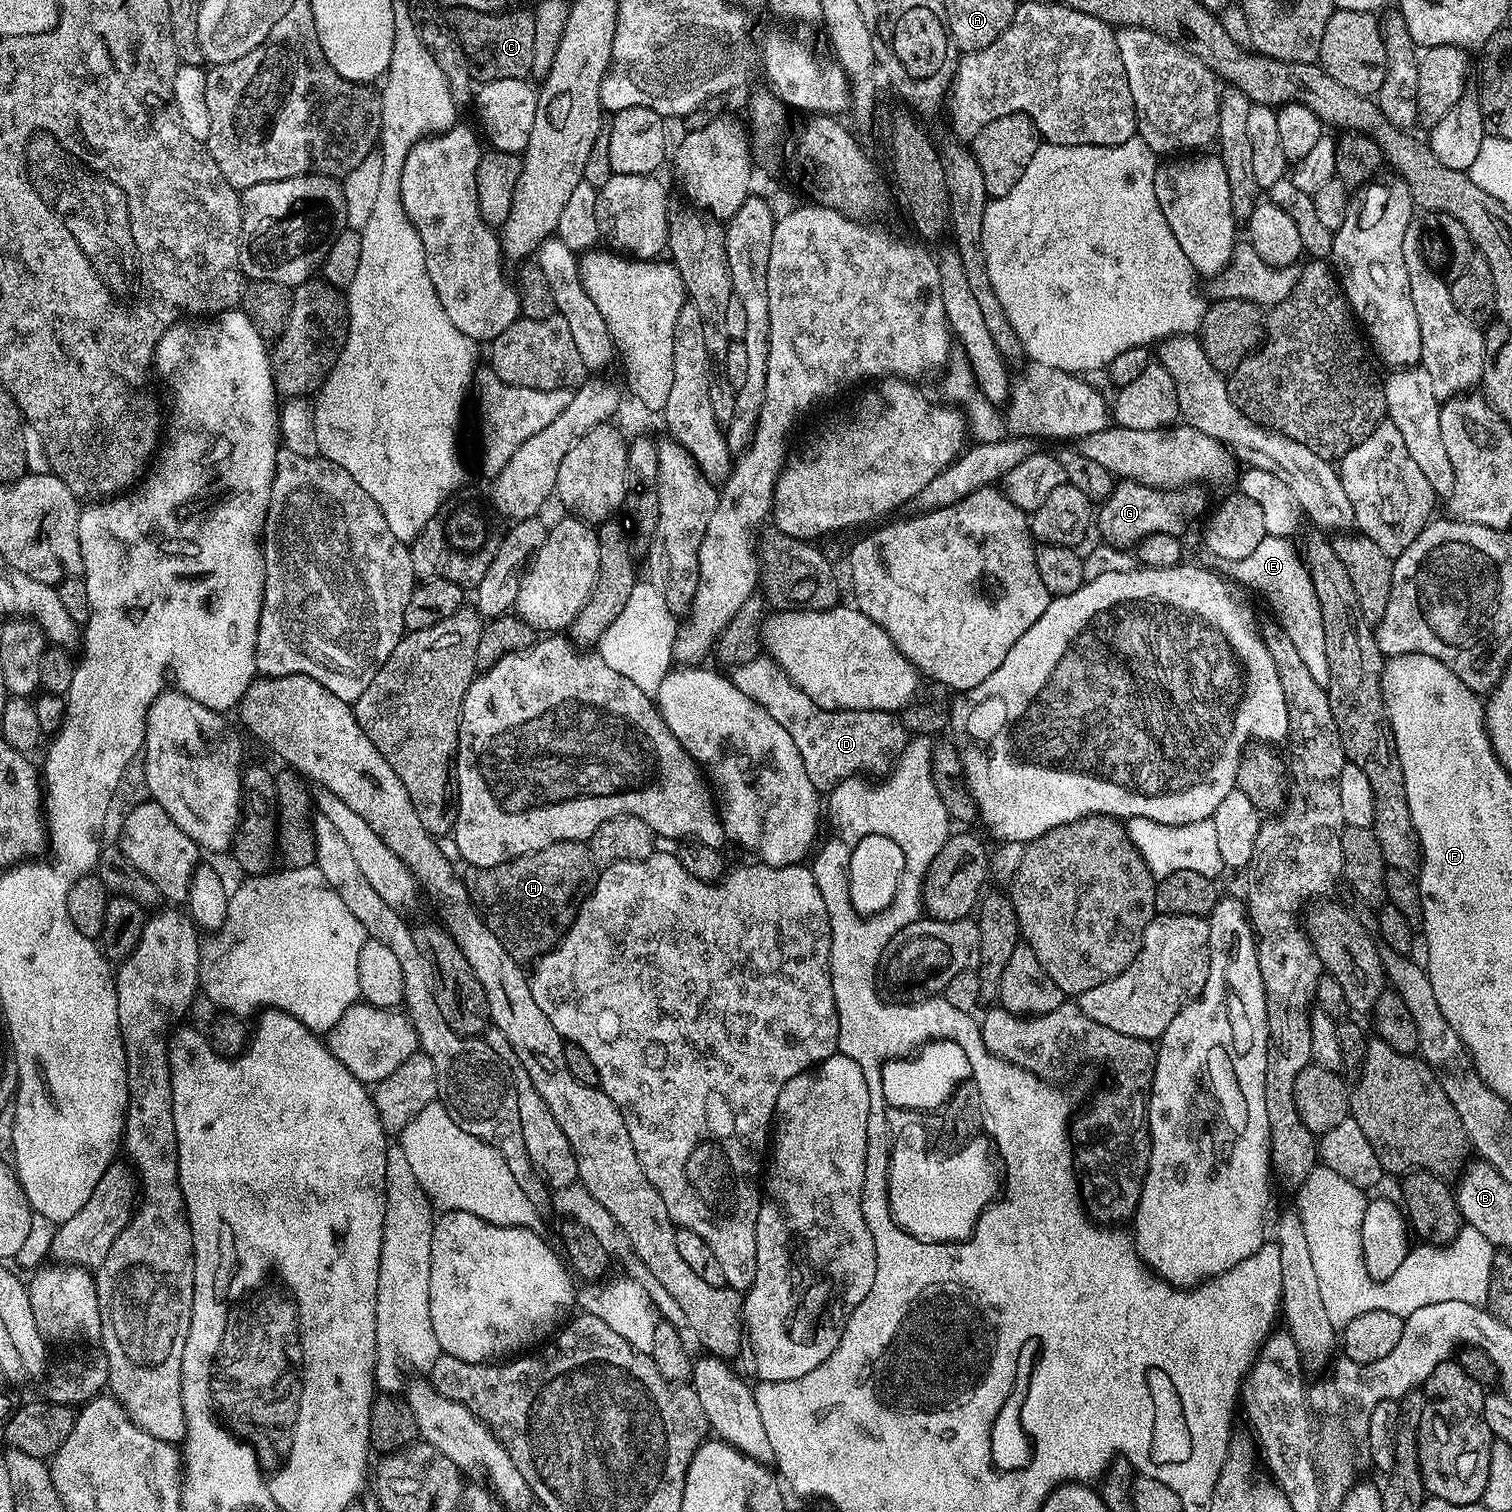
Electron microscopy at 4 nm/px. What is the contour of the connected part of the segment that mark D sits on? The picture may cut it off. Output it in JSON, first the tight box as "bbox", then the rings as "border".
{"bbox":[730,654,910,790],"border":[[[757,654],[752,661],[733,667],[730,681],[746,698],[754,701],[762,710],[766,710],[766,714],[770,714],[770,718],[774,718],[774,722],[778,722],[778,726],[786,730],[786,734],[790,734],[794,746],[798,746],[798,754],[802,758],[806,774],[817,790],[831,790],[843,780],[853,779],[857,774],[868,774],[864,772],[870,771],[871,768],[881,774],[887,773],[910,739],[909,731],[893,713],[870,710],[837,712],[835,708],[819,708],[813,700],[806,698],[806,694],[802,694],[802,690],[794,686],[794,682],[790,682],[788,675],[771,658],[764,654]]]}

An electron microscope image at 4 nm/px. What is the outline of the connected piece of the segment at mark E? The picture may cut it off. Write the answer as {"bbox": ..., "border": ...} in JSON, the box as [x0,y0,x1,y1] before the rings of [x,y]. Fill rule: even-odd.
{"bbox":[1231,536,1330,686],"border":[[[1264,536],[1258,547],[1247,558],[1231,565],[1232,576],[1244,584],[1253,584],[1272,599],[1280,615],[1282,631],[1294,642],[1294,650],[1302,657],[1306,670],[1310,670],[1314,682],[1327,686],[1330,682],[1330,665],[1326,663],[1326,632],[1322,630],[1322,608],[1318,606],[1318,594],[1310,582],[1308,567],[1299,547],[1292,545],[1287,536]]]}

